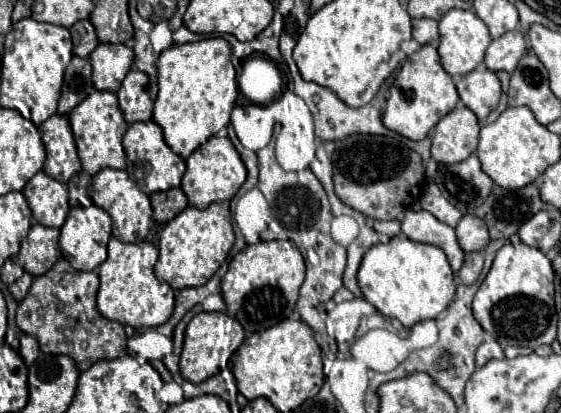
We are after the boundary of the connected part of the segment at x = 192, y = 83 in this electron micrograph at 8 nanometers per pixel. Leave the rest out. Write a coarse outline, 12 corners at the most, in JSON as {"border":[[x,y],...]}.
{"border":[[227,40],[175,44],[157,60],[153,120],[187,158],[229,124]]}

